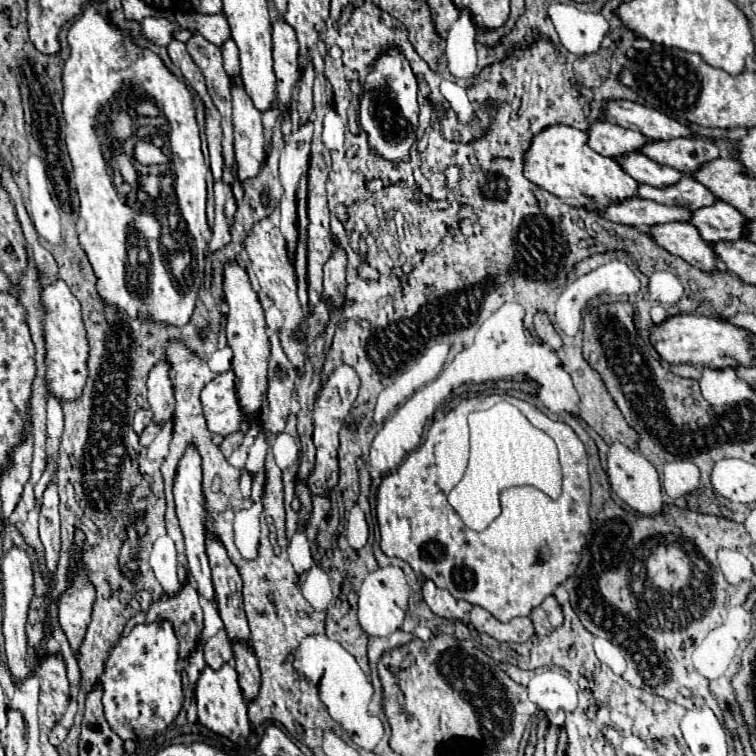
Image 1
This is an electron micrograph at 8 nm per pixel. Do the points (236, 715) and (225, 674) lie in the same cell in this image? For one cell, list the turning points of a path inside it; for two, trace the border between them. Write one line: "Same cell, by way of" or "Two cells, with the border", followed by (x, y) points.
Same cell, by way of (230, 702)

